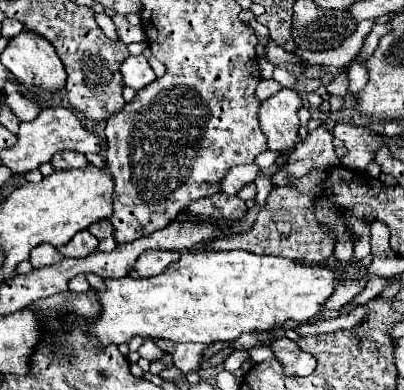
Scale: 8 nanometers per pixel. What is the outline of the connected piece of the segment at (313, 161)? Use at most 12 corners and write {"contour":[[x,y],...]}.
{"contour":[[313,129],[289,155],[287,173],[301,177],[337,163],[333,135]]}

